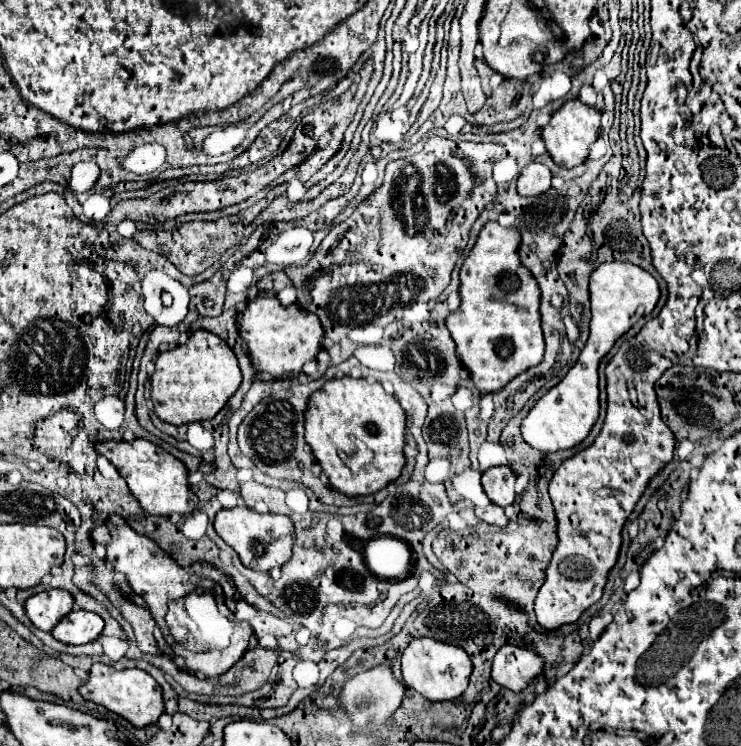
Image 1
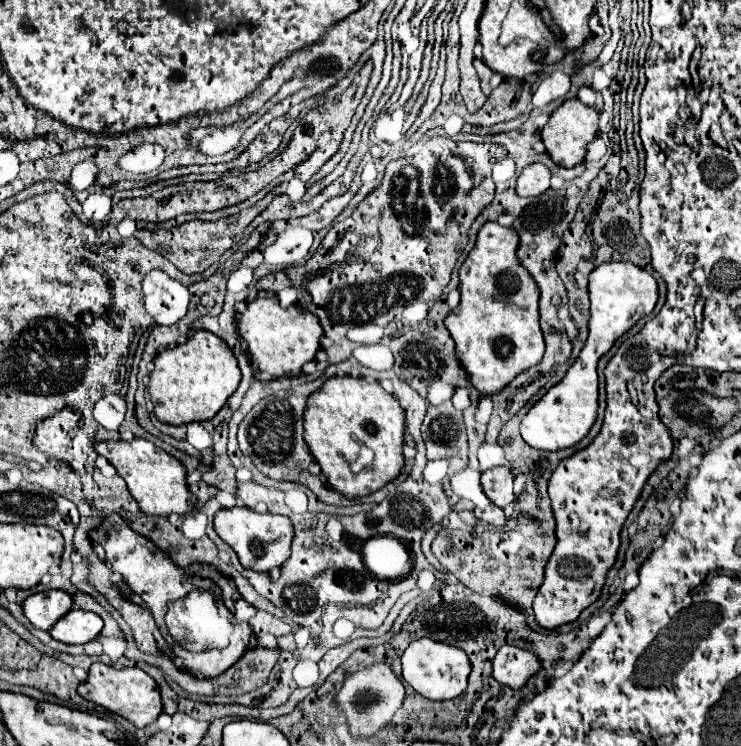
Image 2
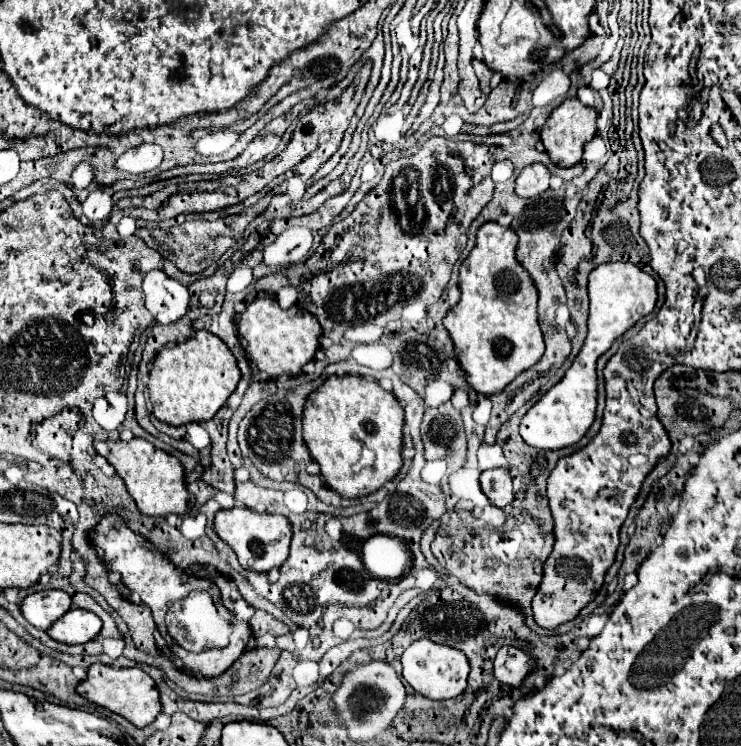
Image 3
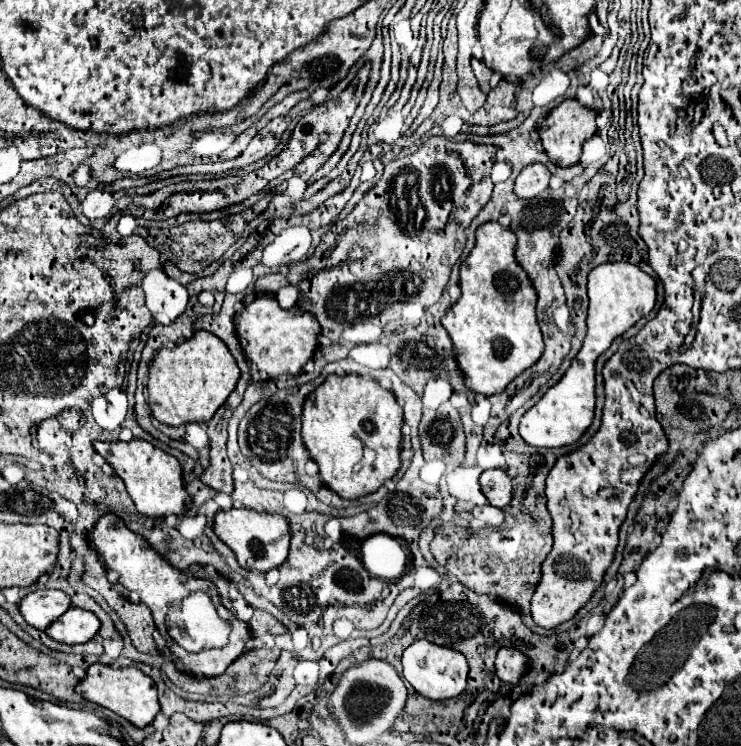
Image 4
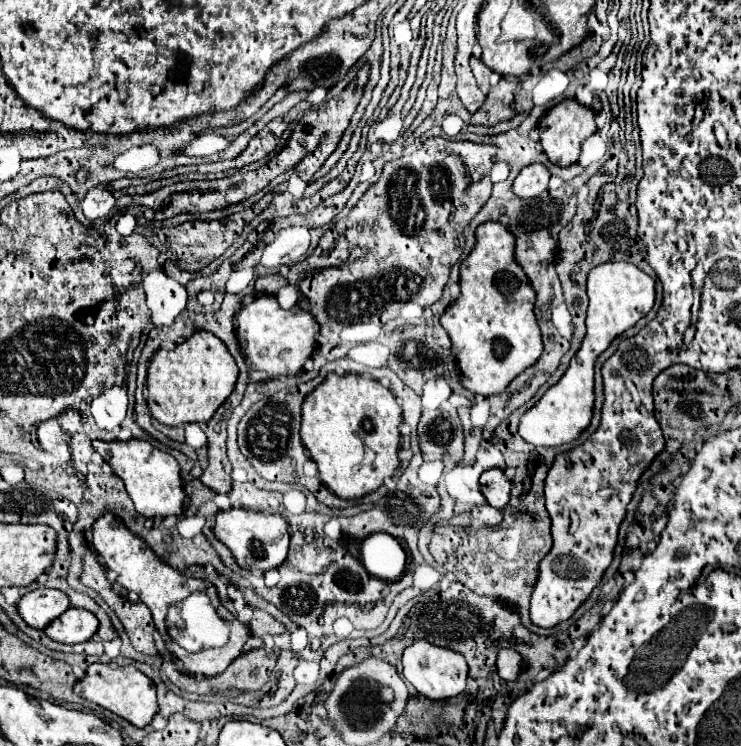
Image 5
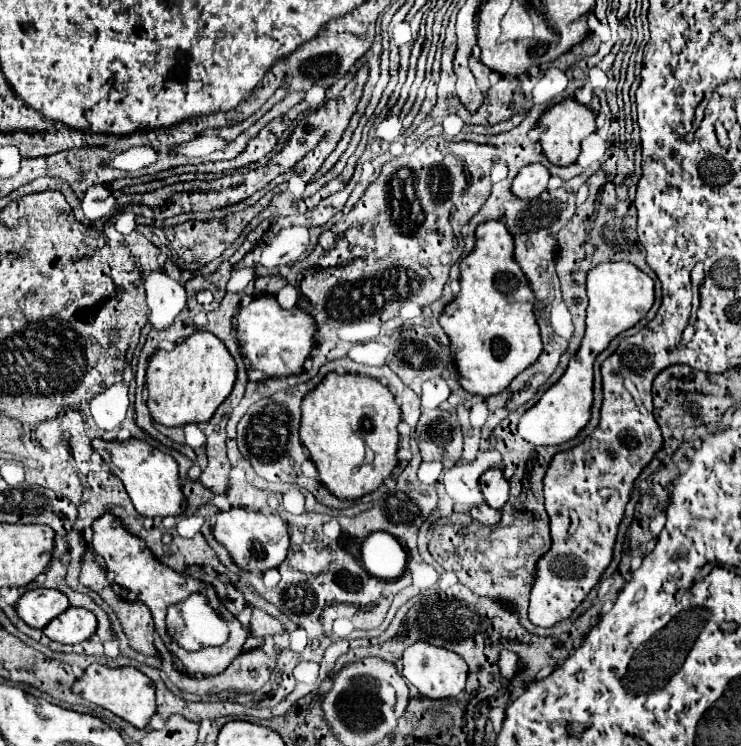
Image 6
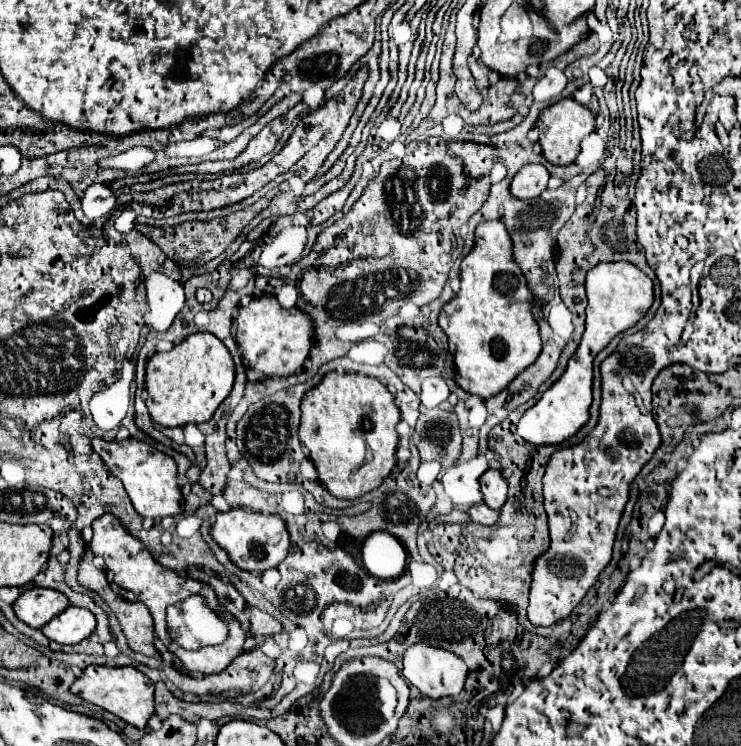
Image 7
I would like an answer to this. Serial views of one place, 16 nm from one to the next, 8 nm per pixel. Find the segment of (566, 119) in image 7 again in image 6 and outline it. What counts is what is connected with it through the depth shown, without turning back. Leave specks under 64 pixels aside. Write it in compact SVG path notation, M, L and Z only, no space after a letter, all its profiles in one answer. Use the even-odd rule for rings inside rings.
M564 98L558 104L542 112L542 116L538 118L538 130L542 130L540 144L542 144L542 152L548 158L548 162L556 166L568 166L576 162L580 154L580 144L588 134L596 130L596 122L594 122L594 114L590 108L578 104L574 98Z

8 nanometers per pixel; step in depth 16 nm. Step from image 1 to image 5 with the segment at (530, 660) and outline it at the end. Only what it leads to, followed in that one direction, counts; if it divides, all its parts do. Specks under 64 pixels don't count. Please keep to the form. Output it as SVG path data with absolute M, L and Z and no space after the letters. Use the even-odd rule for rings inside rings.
M500 650L500 656L498 656L498 674L500 678L512 682L518 678L518 674L524 670L524 664L522 664L522 656L514 650Z

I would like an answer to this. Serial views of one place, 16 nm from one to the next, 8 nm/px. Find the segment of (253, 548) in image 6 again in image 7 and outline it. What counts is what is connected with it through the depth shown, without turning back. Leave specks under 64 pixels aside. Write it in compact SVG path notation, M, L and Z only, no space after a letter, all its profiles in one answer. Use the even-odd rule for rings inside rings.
M244 508L218 512L214 526L210 528L210 534L214 542L218 542L218 546L222 546L228 552L232 564L248 572L252 570L264 572L268 568L276 568L286 558L290 548L286 524L278 514L262 514L262 512L252 512Z

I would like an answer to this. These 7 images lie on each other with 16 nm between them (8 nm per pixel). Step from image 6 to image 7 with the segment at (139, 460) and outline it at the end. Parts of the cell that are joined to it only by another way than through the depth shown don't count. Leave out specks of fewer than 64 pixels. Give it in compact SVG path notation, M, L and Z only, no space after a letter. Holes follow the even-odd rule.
M94 438L92 448L94 448L94 452L100 454L100 458L108 466L110 474L114 474L116 478L122 480L134 510L142 518L158 520L164 516L182 514L182 492L178 488L176 462L172 460L172 456L152 448L148 442L134 440L134 438L128 438L122 442L116 442L116 440L106 442L102 438Z

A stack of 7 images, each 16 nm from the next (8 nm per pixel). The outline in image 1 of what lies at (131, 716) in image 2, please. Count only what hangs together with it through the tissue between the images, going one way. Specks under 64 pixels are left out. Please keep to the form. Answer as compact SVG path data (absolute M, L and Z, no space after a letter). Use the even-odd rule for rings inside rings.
M96 662L90 668L88 682L82 684L78 692L84 696L84 700L92 700L94 704L104 706L106 710L132 722L136 728L146 728L154 724L160 718L160 714L164 712L160 686L156 684L156 680L152 680L152 676L148 676L144 670L138 670L138 668L116 670L112 666Z

